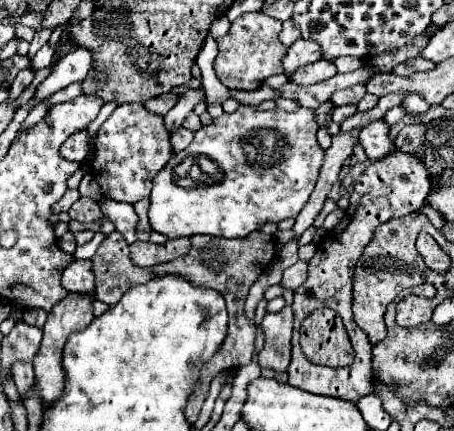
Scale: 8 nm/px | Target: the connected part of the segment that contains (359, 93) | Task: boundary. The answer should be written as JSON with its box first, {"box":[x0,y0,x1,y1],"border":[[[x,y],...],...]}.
{"box":[331,84,367,106],"border":[[[359,84],[359,86],[353,86],[351,90],[339,90],[331,96],[331,100],[335,102],[335,106],[343,106],[343,104],[357,104],[363,96],[365,96],[367,88],[365,84]]]}

